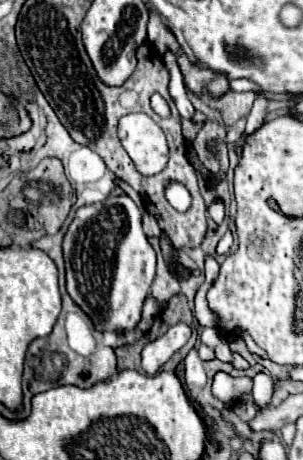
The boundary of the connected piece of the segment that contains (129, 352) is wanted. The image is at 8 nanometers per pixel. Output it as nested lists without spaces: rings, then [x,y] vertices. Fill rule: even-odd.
[[[140,340],[136,346],[126,346],[126,348],[118,348],[116,350],[116,358],[118,358],[118,372],[124,372],[124,370],[138,370],[138,372],[144,372],[142,366],[140,366],[140,350],[144,344],[148,344],[150,340]]]

